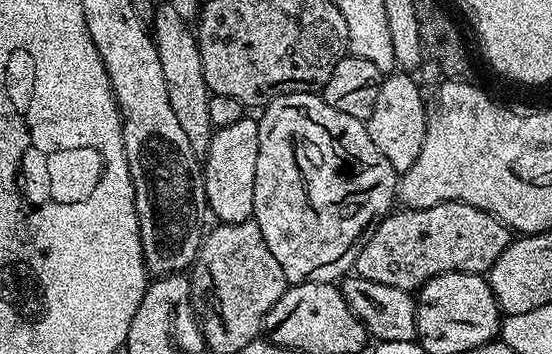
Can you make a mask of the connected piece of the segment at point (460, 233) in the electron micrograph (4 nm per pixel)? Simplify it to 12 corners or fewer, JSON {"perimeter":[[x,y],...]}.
{"perimeter":[[470,204],[400,208],[363,242],[355,273],[416,292],[487,275],[506,223]]}

